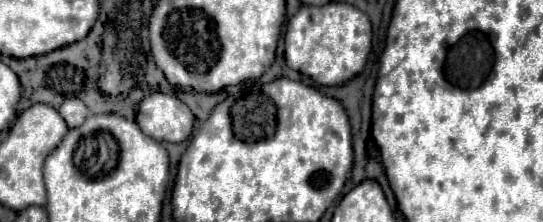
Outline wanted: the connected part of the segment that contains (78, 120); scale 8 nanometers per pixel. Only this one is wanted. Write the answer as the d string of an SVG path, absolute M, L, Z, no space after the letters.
M72 97L60 105L60 115L64 117L68 127L76 127L76 125L82 125L84 119L88 117L88 107L80 99Z

